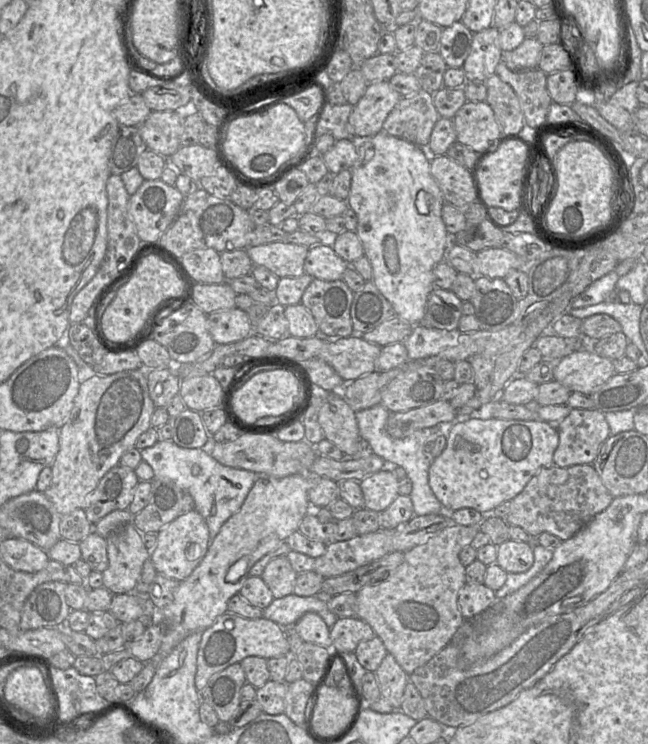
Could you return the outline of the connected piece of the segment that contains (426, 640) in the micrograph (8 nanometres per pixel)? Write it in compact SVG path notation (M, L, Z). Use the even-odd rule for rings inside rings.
M451 524L430 537L424 544L404 552L403 562L384 580L365 585L356 593L357 615L367 622L383 641L407 674L426 664L440 652L465 622L458 605L458 596L466 582L466 567L459 558L460 551L469 546L480 531L479 525Z

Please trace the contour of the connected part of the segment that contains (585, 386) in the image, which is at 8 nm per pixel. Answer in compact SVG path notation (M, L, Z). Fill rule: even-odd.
M590 345L576 349L555 363L554 380L571 392L589 396L615 374L613 361L595 353Z

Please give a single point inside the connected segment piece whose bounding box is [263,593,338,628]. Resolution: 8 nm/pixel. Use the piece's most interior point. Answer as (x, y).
(286, 611)

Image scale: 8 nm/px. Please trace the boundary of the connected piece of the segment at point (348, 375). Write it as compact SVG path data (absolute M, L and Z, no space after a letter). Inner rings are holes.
M362 335L327 339L318 357L330 365L345 383L377 370L380 346L365 341Z

